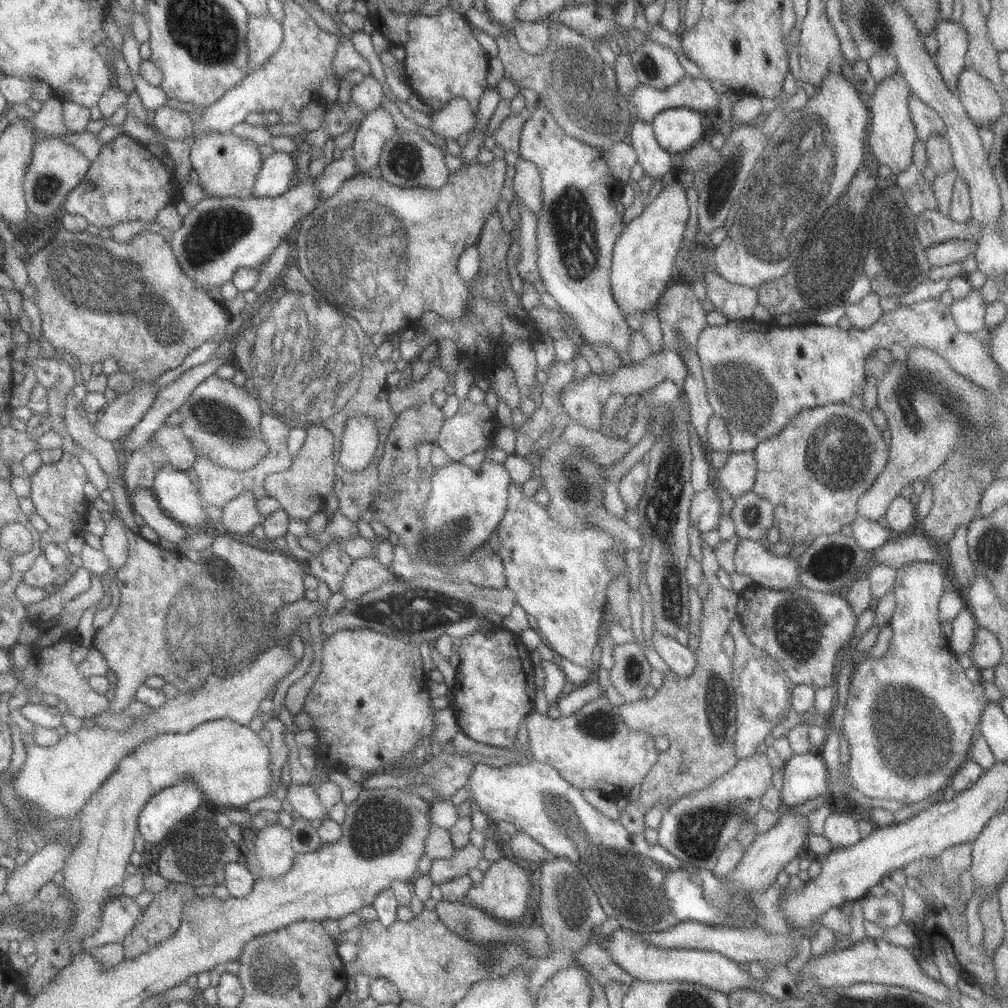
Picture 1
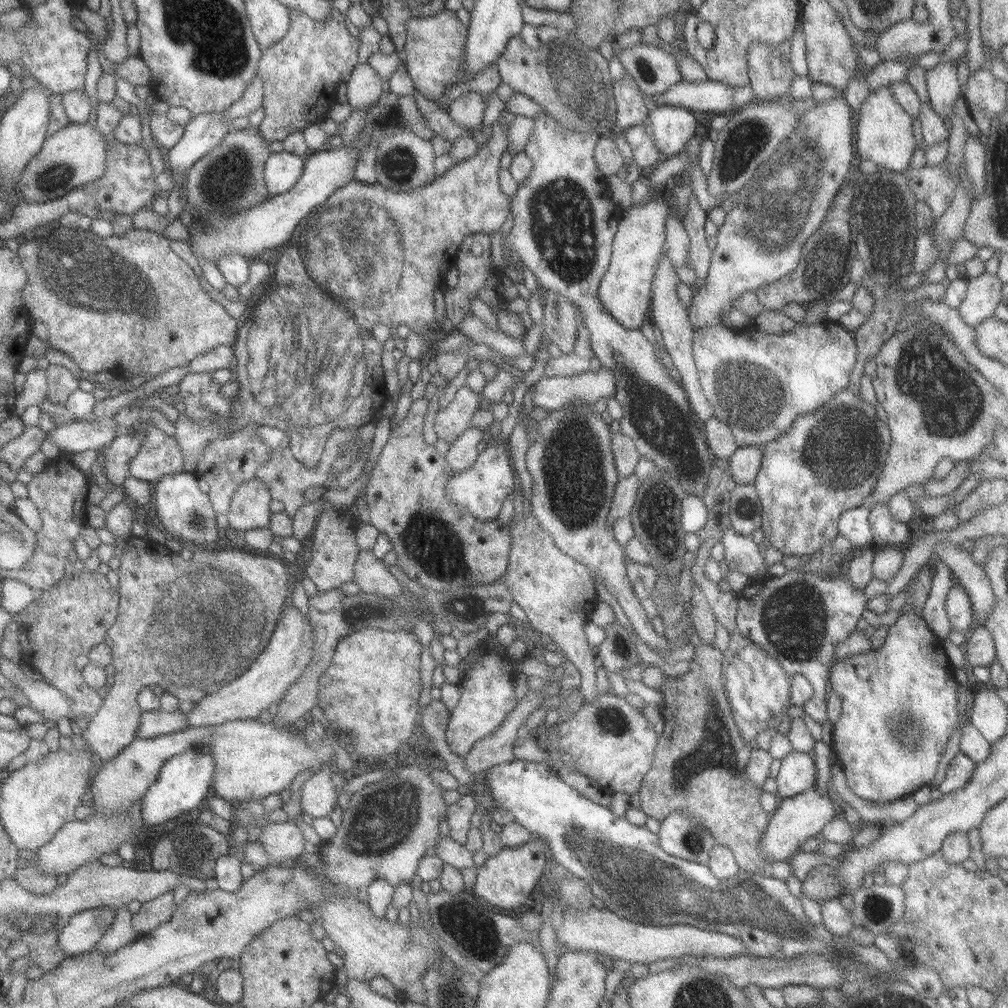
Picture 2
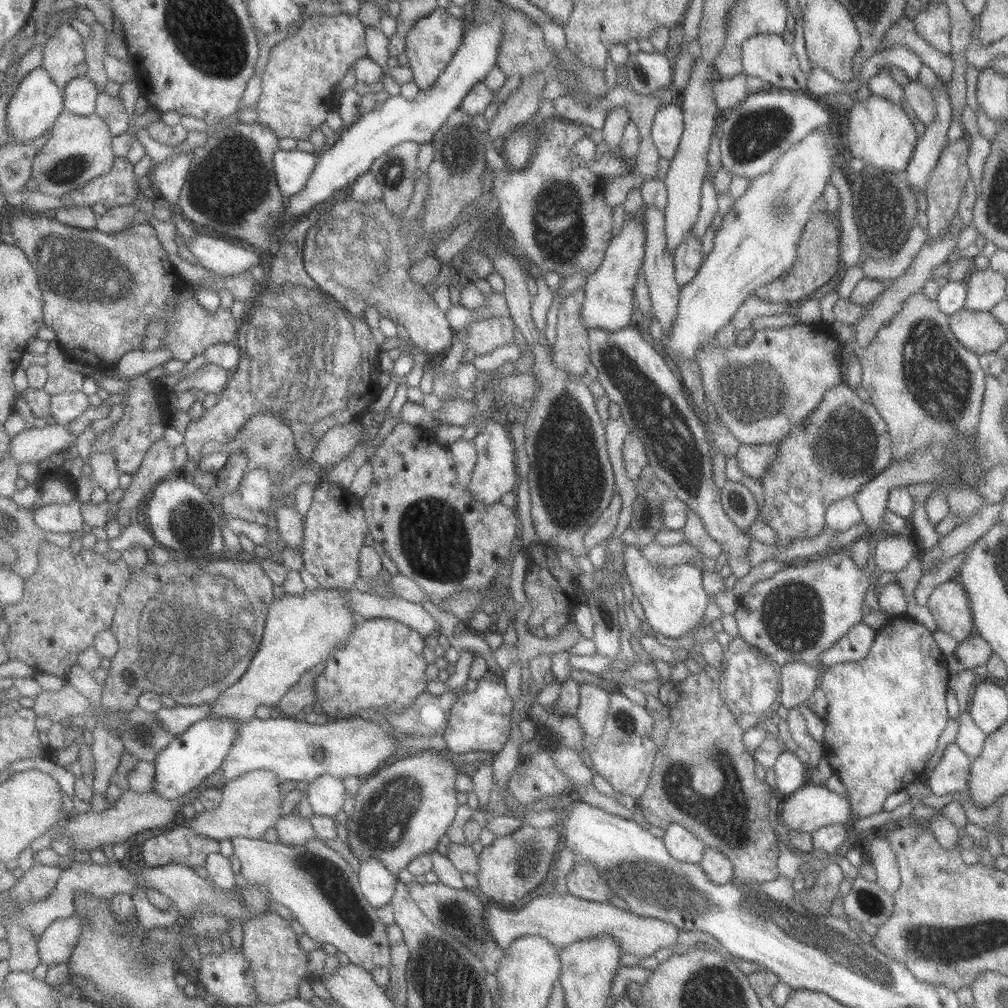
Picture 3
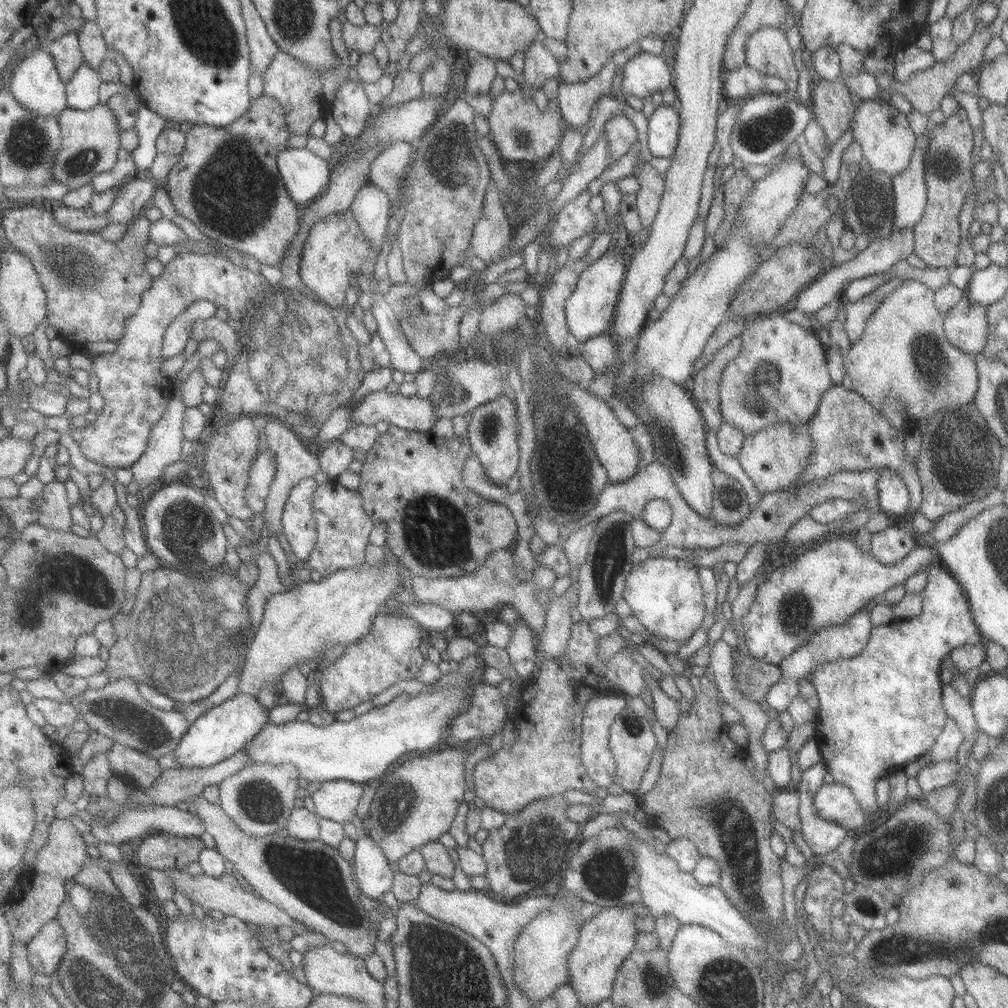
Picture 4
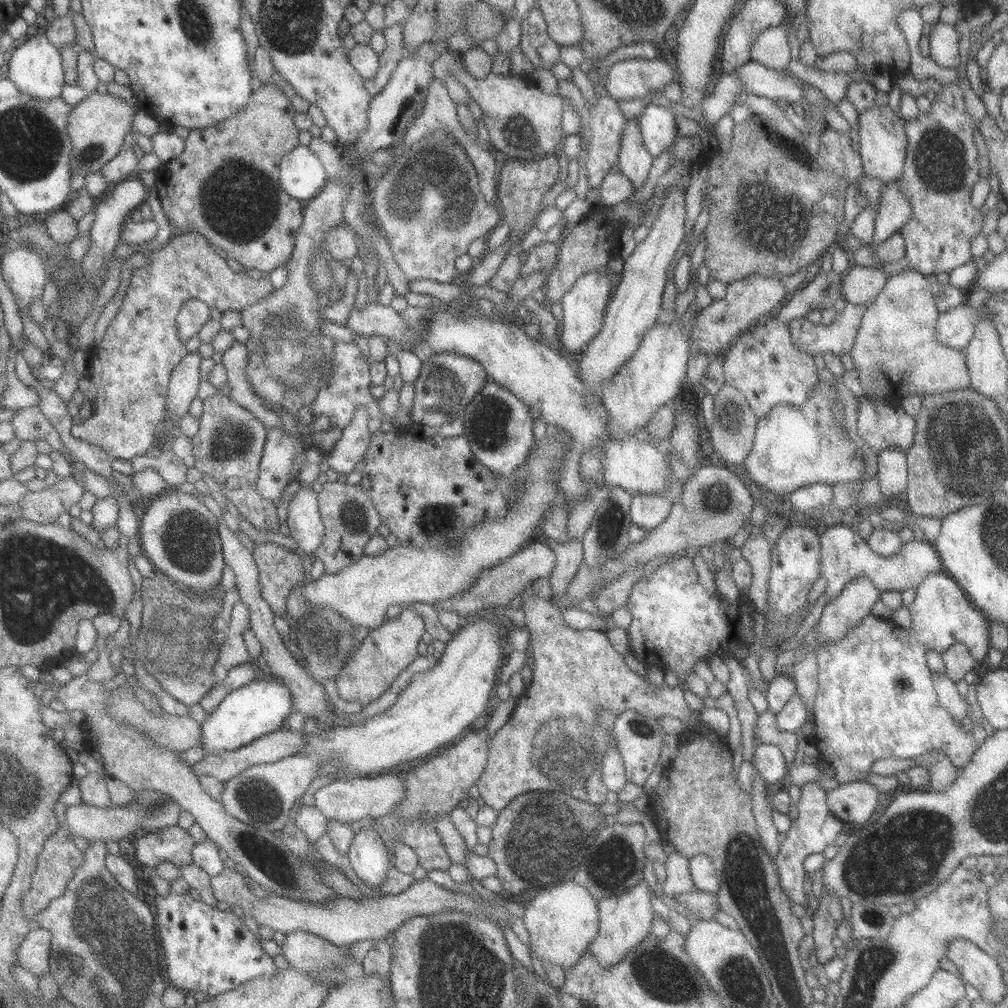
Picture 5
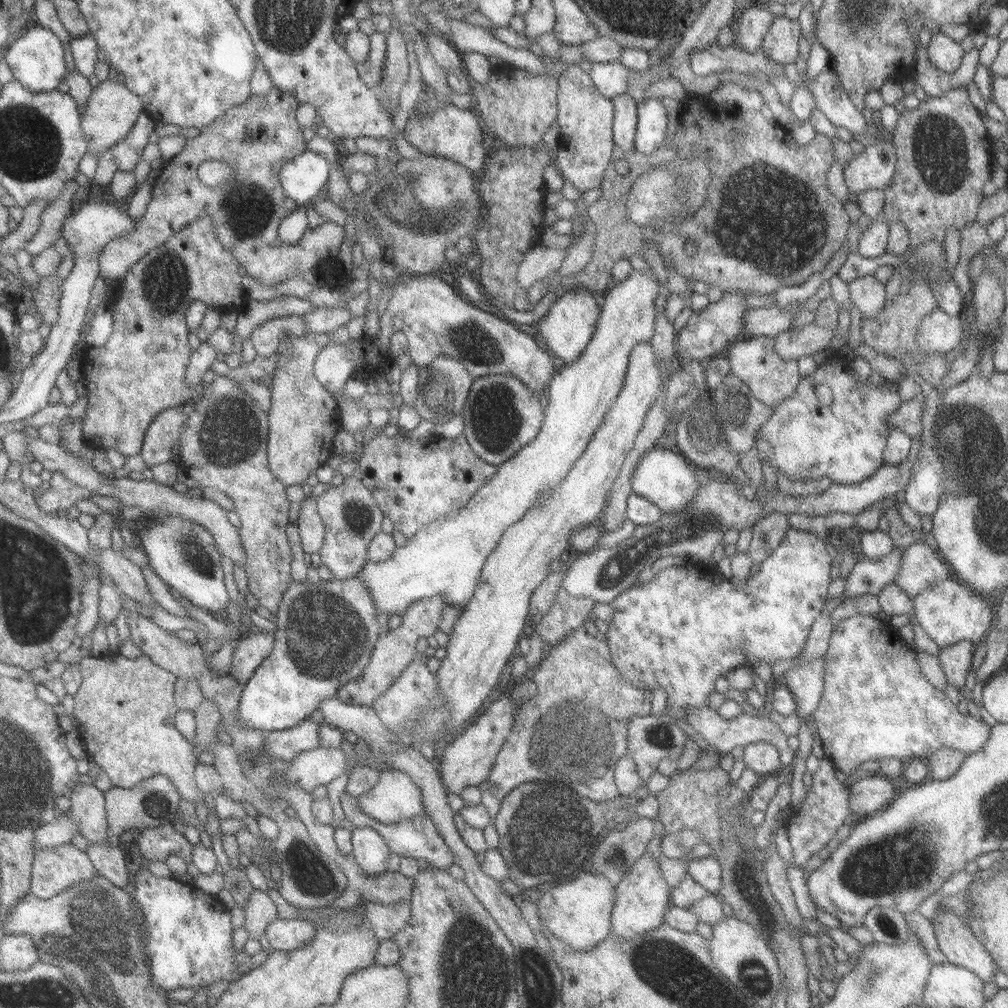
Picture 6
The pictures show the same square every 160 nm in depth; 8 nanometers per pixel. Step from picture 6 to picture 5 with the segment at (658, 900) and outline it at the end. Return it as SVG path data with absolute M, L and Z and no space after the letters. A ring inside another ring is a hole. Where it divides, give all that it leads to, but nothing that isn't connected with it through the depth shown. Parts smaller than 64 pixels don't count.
M641 879L635 886L625 890L623 894L598 901L597 907L598 934L590 942L585 953L590 954L602 968L609 968L618 964L632 948L635 948L644 938L648 937L654 914L647 885Z

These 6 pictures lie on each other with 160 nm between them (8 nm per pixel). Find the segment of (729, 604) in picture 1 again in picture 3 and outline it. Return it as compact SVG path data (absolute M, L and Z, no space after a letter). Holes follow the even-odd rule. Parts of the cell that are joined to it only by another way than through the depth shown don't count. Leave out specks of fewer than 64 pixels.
M703 665L697 673L689 673L686 678L684 678L679 683L679 698L675 700L675 704L671 706L669 715L671 715L671 726L667 730L665 735L665 742L656 748L655 759L653 760L652 766L653 770L649 773L649 779L644 792L641 797L635 799L636 806L641 810L644 820L649 824L655 825L661 830L665 830L669 823L680 824L684 829L691 831L706 847L716 848L719 850L729 864L733 868L732 880L736 883L766 883L770 880L777 879L778 873L776 870L776 861L778 858L778 845L779 842L776 839L776 834L773 833L771 829L770 821L772 819L771 812L769 812L769 800L771 800L772 790L765 782L759 781L753 772L754 761L751 756L745 751L742 744L742 735L744 732L739 728L733 716L729 713L728 708L725 706L723 699L719 694L719 681L720 681L720 671L715 667Z

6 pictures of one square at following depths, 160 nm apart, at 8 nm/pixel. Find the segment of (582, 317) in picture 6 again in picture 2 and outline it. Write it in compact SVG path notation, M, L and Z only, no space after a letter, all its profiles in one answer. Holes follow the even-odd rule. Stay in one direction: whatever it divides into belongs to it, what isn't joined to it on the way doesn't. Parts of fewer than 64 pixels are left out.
M658 196L647 203L628 205L621 221L618 221L617 233L614 235L613 251L610 263L602 281L599 282L597 298L601 308L611 315L623 327L631 330L640 329L645 322L649 308L649 287L653 279L655 265L664 251L665 230L663 224L669 216L671 204Z

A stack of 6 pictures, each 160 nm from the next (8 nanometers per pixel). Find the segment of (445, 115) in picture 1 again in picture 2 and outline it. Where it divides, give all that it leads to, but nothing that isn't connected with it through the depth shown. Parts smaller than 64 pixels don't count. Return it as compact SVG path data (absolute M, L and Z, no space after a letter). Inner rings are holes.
M473 90L463 93L446 107L447 114L454 123L466 129L479 128L488 109L489 104L485 103L481 93Z

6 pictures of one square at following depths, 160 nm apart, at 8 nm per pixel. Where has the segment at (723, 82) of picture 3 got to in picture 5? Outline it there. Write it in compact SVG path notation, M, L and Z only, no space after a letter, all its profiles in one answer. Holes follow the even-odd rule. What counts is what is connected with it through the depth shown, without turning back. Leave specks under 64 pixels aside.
M749 60L745 64L742 64L735 71L736 71L738 81L740 82L740 86L742 86L742 90L744 90L749 94L760 96L761 98L768 98L769 100L772 100L779 104L784 104L785 102L789 102L792 105L800 103L802 101L801 100L802 92L801 92L801 89L799 89L799 85L801 83L804 83L804 85L809 86L809 84L806 84L805 82L798 80L798 78L791 77L785 72L782 72L782 71L775 72L775 71L769 70L768 68L765 68L764 66L761 66L760 64L757 64L756 62L753 62L751 60Z

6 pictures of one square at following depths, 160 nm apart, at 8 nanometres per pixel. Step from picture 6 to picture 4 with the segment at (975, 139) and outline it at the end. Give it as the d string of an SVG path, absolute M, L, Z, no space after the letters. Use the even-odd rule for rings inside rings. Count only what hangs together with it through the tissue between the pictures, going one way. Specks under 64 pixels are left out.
M958 108L943 123L931 125L930 143L924 156L924 179L926 184L926 205L913 232L913 255L917 256L925 268L955 268L955 255L960 243L958 214L964 205L966 192L971 180L971 152L973 152L973 132L965 112Z

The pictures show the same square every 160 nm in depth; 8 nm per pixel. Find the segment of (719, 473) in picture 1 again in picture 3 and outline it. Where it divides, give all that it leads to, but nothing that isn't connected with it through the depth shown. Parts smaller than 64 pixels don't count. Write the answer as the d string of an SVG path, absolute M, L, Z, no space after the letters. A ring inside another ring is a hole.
M775 444L739 445L734 454L738 469L747 478L760 480L763 471L770 465L776 448Z

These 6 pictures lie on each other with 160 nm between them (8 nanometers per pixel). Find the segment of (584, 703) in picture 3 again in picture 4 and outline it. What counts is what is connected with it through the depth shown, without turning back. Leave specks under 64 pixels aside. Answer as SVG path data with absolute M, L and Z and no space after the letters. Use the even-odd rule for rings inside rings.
M595 695L586 702L582 714L582 736L581 736L581 760L582 766L586 770L587 777L591 779L591 783L595 783L595 787L607 789L613 784L613 776L615 776L615 761L609 753L608 736L609 730L614 719L619 712L625 707L623 697L613 695Z

